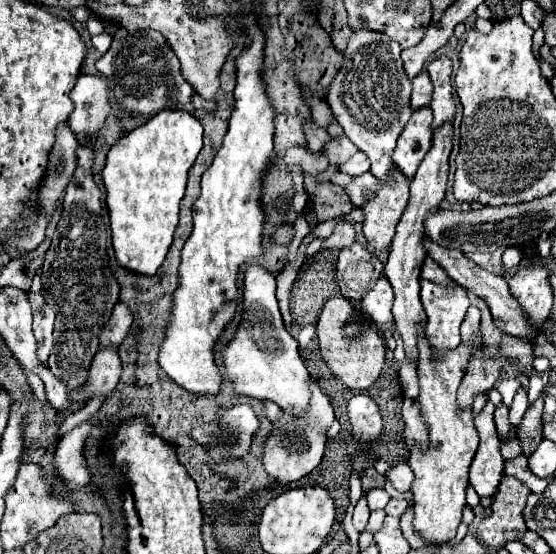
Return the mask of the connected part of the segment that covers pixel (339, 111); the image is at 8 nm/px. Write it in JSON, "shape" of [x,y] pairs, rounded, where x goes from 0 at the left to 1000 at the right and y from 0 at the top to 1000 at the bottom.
{"shape":[[[635,56],[621,88],[617,125],[610,125],[603,146],[592,157],[588,186],[606,211],[606,222],[621,233],[624,247],[660,276],[667,291],[667,312],[689,330],[703,327],[714,298],[703,287],[710,255],[732,226],[739,193],[739,143],[728,135],[721,110],[721,85],[707,78],[692,60]]]}

